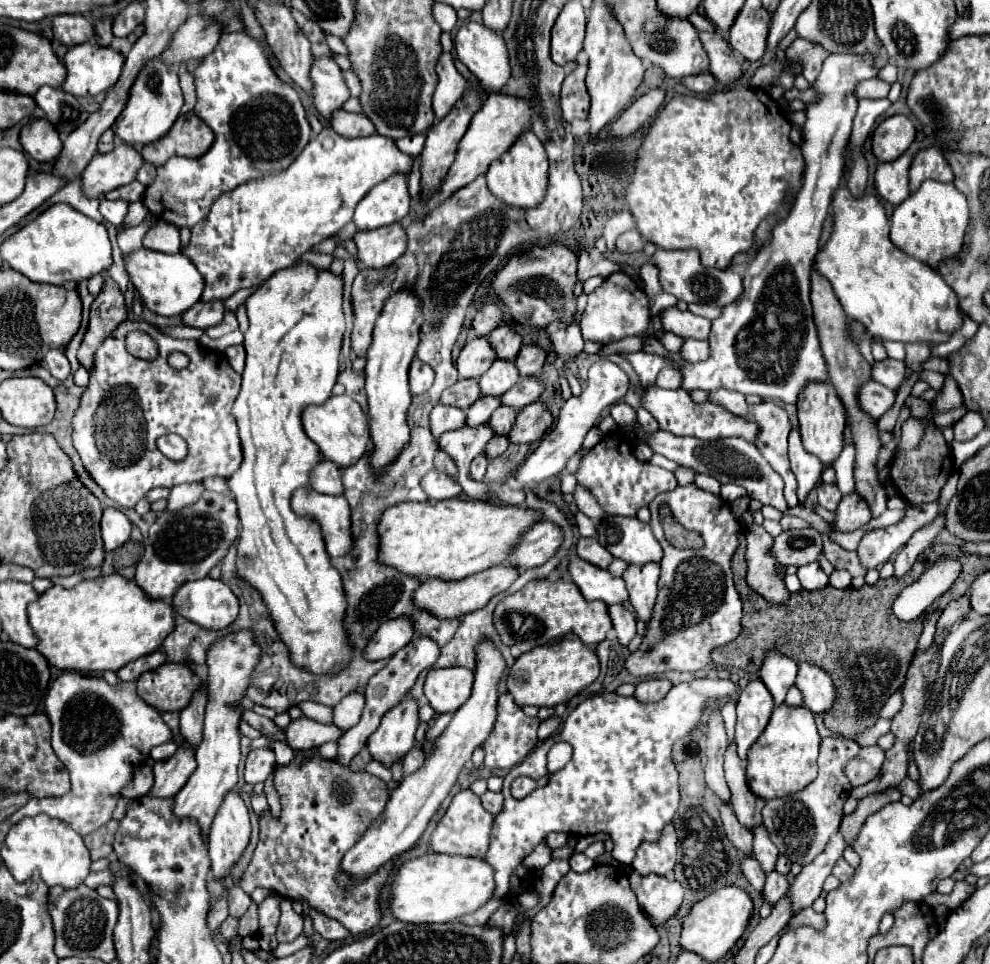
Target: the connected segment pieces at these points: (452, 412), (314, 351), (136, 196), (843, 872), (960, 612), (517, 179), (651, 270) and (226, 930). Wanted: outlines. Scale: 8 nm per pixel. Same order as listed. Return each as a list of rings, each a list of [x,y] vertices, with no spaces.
[[[438,404],[438,406],[432,410],[432,414],[430,414],[430,430],[432,430],[432,436],[438,438],[438,436],[442,436],[444,432],[462,428],[462,426],[464,426],[464,418],[466,418],[466,412],[464,412],[464,410]]]
[[[300,262],[298,266],[292,266],[292,268],[282,268],[280,272],[274,272],[254,294],[250,294],[246,298],[246,314],[248,314],[248,320],[250,320],[250,328],[248,332],[244,334],[244,348],[246,348],[246,370],[242,374],[242,390],[240,390],[240,396],[232,408],[232,414],[236,416],[236,422],[238,422],[238,428],[240,428],[240,440],[242,440],[242,452],[244,452],[244,460],[242,460],[242,466],[226,480],[230,490],[232,490],[232,496],[238,504],[238,516],[240,516],[240,544],[238,544],[238,576],[248,580],[264,598],[266,606],[270,608],[270,616],[274,620],[274,626],[276,630],[280,632],[284,644],[290,648],[290,658],[296,666],[302,666],[302,668],[308,668],[310,672],[314,674],[330,674],[330,672],[336,672],[340,668],[344,668],[350,658],[352,658],[352,648],[350,648],[350,642],[348,642],[348,636],[344,632],[344,626],[342,626],[342,618],[344,618],[344,610],[346,610],[346,596],[344,596],[344,590],[342,590],[342,580],[340,580],[340,574],[336,568],[332,568],[330,564],[330,558],[328,554],[324,552],[324,538],[320,534],[320,526],[316,526],[316,522],[312,518],[300,518],[292,512],[290,508],[290,498],[292,498],[292,492],[300,486],[310,486],[310,480],[308,480],[308,474],[310,470],[314,468],[314,464],[320,460],[320,454],[316,450],[316,444],[312,444],[312,440],[304,434],[302,430],[302,422],[300,422],[300,412],[310,406],[310,404],[324,404],[330,394],[332,394],[332,388],[336,384],[336,378],[338,378],[338,370],[340,370],[340,348],[342,348],[342,338],[344,338],[344,332],[346,332],[346,324],[344,324],[344,310],[342,310],[342,298],[344,298],[344,282],[342,282],[342,276],[336,276],[332,274],[330,270],[320,270],[320,268],[314,268],[306,262]]]
[[[134,180],[134,182],[132,182],[132,184],[128,184],[128,186],[120,186],[120,188],[112,190],[112,192],[108,192],[104,198],[134,202],[134,200],[140,200],[140,198],[144,196],[144,190],[146,190],[146,188],[144,188],[138,180]]]
[[[840,858],[840,860],[836,862],[836,866],[834,866],[832,874],[834,874],[840,882],[848,882],[848,880],[852,878],[852,874],[854,874],[854,868],[852,868],[844,858]]]
[[[964,594],[964,596],[958,598],[958,600],[952,600],[952,602],[944,608],[942,616],[940,616],[938,622],[936,622],[934,644],[942,646],[942,642],[944,642],[944,638],[942,638],[942,636],[944,636],[944,630],[948,630],[948,628],[954,626],[954,624],[960,624],[960,622],[968,620],[970,612],[972,612],[972,606],[968,604],[968,594]]]
[[[526,130],[522,136],[518,136],[516,144],[500,156],[500,160],[494,160],[486,172],[488,188],[492,190],[494,196],[504,200],[506,204],[518,206],[518,208],[534,208],[538,202],[542,202],[548,186],[548,156],[542,146],[542,142]]]
[[[646,262],[640,266],[640,280],[648,294],[658,294],[662,290],[662,286],[658,282],[658,268],[654,268],[652,262]]]
[[[228,916],[224,922],[222,922],[222,936],[224,938],[236,938],[238,936],[238,920],[236,918],[232,918],[232,916]]]

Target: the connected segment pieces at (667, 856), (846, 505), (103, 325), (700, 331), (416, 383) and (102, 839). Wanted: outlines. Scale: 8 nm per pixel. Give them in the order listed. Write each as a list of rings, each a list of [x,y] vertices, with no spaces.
[[[666,824],[658,842],[644,842],[636,850],[632,868],[638,874],[660,874],[668,876],[676,864],[678,838],[672,824]]]
[[[848,494],[836,508],[836,518],[832,522],[834,532],[852,532],[870,522],[870,508],[858,494]]]
[[[104,276],[104,280],[106,280],[104,290],[96,296],[96,300],[92,304],[88,332],[82,340],[80,350],[78,350],[78,360],[80,360],[80,364],[84,364],[84,368],[88,368],[88,372],[92,372],[92,356],[94,356],[96,348],[128,316],[124,296],[122,296],[118,284],[110,276]]]
[[[676,306],[666,308],[660,312],[662,328],[668,332],[674,332],[682,338],[708,338],[710,334],[710,322],[694,316],[690,310],[680,310]]]
[[[414,358],[412,364],[410,364],[410,392],[412,392],[414,396],[424,394],[424,392],[430,390],[432,382],[434,382],[434,372],[432,372],[432,368],[430,368],[428,364],[424,364],[422,360]]]
[[[110,820],[104,828],[98,828],[96,832],[92,832],[84,838],[84,844],[90,850],[92,860],[112,856],[112,842],[114,842],[116,828],[118,828],[118,820]]]

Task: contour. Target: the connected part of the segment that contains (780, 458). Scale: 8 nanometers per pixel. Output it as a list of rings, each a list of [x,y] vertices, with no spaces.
[[[714,390],[710,394],[710,400],[716,402],[716,404],[722,404],[724,408],[728,408],[732,414],[744,418],[744,420],[752,420],[756,426],[758,426],[758,434],[756,434],[756,440],[754,440],[754,446],[762,452],[762,456],[768,460],[768,464],[772,464],[774,472],[778,472],[786,484],[784,488],[784,496],[788,500],[790,506],[796,506],[798,504],[798,498],[796,498],[796,476],[792,474],[790,470],[790,464],[788,464],[788,432],[790,432],[790,422],[788,422],[788,412],[772,402],[772,400],[762,400],[760,404],[748,404],[746,398],[738,392],[730,392],[730,390]]]

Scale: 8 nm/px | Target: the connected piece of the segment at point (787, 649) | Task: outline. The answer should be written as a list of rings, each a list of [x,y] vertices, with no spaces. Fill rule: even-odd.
[[[740,536],[740,550],[736,552],[736,556],[732,556],[732,572],[734,572],[734,582],[736,582],[736,588],[738,588],[738,592],[740,592],[740,598],[742,598],[742,602],[744,602],[744,618],[742,618],[742,632],[740,632],[740,636],[736,638],[736,640],[732,640],[732,642],[728,642],[728,644],[724,644],[724,646],[720,646],[720,648],[716,648],[716,652],[712,652],[712,662],[718,666],[718,668],[744,668],[744,670],[748,670],[748,672],[758,672],[758,668],[760,668],[760,662],[762,662],[762,658],[764,658],[764,652],[768,652],[768,650],[774,650],[774,648],[778,648],[780,652],[784,652],[784,654],[788,654],[790,658],[794,658],[796,662],[808,662],[808,664],[816,664],[816,666],[820,666],[820,668],[824,668],[826,672],[832,672],[832,680],[836,682],[836,704],[834,704],[834,708],[830,708],[828,712],[824,712],[824,726],[830,730],[830,732],[834,732],[834,734],[840,734],[842,738],[848,738],[848,740],[854,740],[860,732],[864,732],[866,728],[870,728],[870,726],[874,726],[876,724],[876,720],[880,718],[880,710],[882,710],[882,706],[884,706],[884,702],[904,684],[904,678],[906,678],[906,670],[908,670],[908,666],[910,666],[910,662],[912,662],[912,656],[914,656],[914,650],[916,650],[916,644],[918,644],[918,638],[920,638],[920,634],[922,634],[922,618],[920,620],[916,620],[916,622],[900,622],[900,620],[896,620],[894,618],[894,614],[892,614],[892,598],[898,594],[898,590],[900,588],[904,588],[904,586],[896,586],[898,582],[894,582],[894,578],[890,578],[890,580],[886,580],[886,582],[876,582],[874,586],[870,586],[870,584],[864,584],[862,588],[854,588],[854,586],[850,586],[850,588],[844,588],[844,590],[836,590],[836,588],[832,588],[832,586],[824,586],[824,588],[818,588],[818,590],[800,590],[800,592],[794,592],[794,594],[790,594],[790,600],[788,600],[788,604],[768,604],[756,590],[752,590],[752,588],[748,588],[748,582],[746,582],[746,558],[744,558],[744,536]]]

